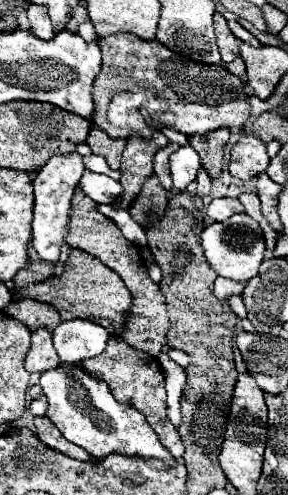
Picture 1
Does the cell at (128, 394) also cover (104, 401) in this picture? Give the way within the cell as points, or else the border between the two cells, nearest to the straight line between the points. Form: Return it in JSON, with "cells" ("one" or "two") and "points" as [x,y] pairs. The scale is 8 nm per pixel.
{"cells":"two","points":[[93,376],[103,380],[108,385],[112,396],[118,402],[127,404],[133,409],[138,410],[138,412],[142,412],[145,417]]}

